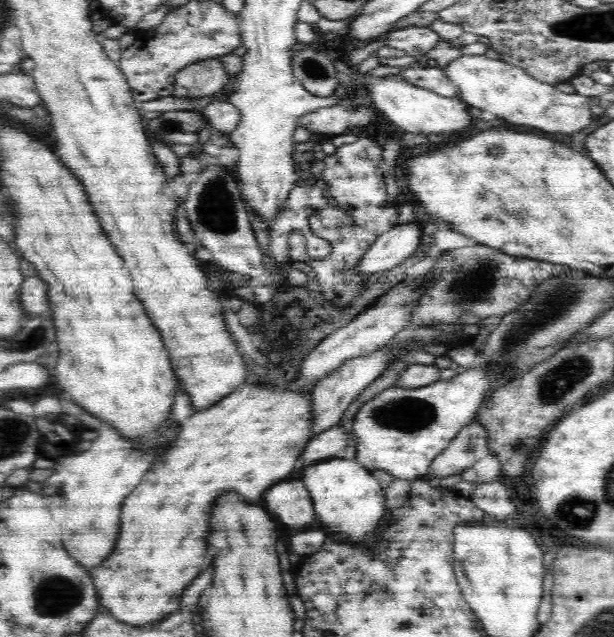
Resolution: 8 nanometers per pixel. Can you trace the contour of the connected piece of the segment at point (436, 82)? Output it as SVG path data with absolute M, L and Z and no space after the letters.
M420 64L415 68L407 69L404 73L399 74L399 77L415 86L432 90L435 94L445 98L460 96L457 86L447 78L444 69L438 64L431 67Z

